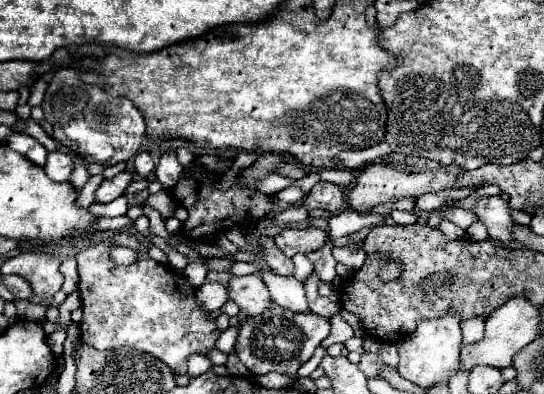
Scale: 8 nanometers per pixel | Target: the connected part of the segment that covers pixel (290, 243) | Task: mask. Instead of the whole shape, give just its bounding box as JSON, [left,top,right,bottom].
[275,227,325,257]

